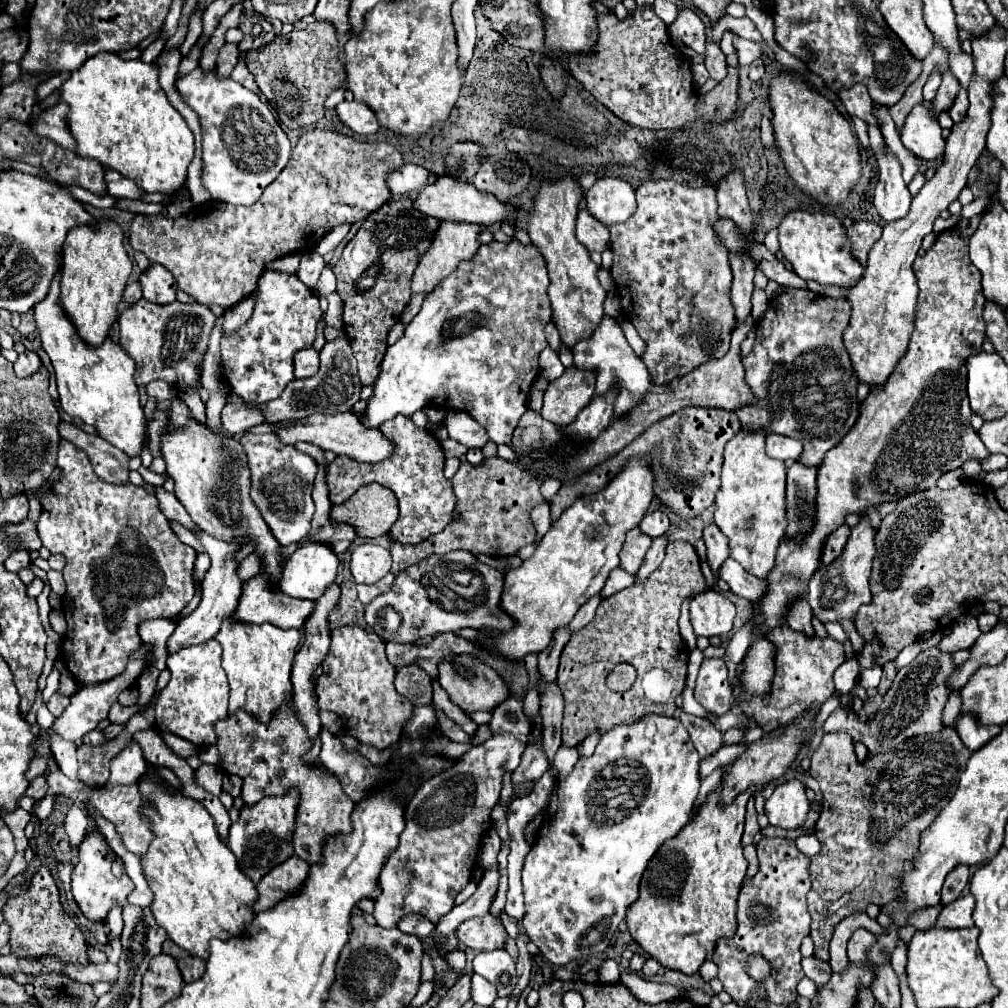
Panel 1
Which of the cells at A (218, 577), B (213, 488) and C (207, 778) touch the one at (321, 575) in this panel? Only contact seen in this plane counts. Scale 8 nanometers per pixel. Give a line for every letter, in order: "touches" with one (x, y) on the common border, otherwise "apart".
A: apart
B: touches (281, 572)
C: apart

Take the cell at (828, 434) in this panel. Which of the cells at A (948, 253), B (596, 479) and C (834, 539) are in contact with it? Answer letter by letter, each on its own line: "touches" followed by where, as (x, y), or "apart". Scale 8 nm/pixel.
A: touches (843, 438)
B: touches (739, 419)
C: apart

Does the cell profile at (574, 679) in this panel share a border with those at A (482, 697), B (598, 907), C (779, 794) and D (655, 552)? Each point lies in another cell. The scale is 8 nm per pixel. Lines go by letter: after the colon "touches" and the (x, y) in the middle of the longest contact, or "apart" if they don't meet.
A: apart
B: touches (637, 721)
C: apart
D: touches (654, 569)

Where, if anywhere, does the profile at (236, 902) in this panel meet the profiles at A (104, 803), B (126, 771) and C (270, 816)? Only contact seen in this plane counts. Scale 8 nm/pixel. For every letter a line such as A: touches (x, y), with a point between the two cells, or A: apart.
A: touches (146, 818)
B: touches (143, 776)
C: touches (239, 866)

